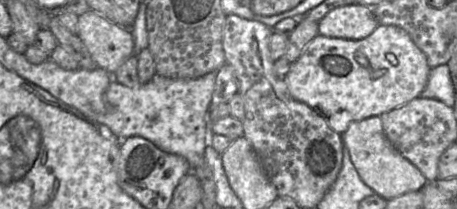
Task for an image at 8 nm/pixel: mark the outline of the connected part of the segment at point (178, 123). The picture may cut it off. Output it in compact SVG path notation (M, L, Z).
M217 72L195 79L173 79L158 75L137 87L127 87L112 80L105 93L105 113L85 113L87 118L107 126L120 140L141 136L161 150L187 160L190 172L204 158L210 137L209 111Z

